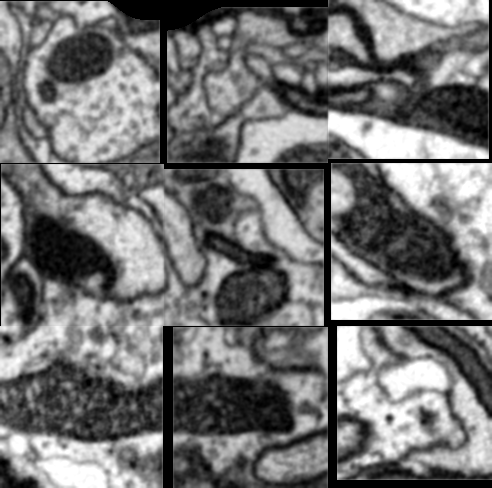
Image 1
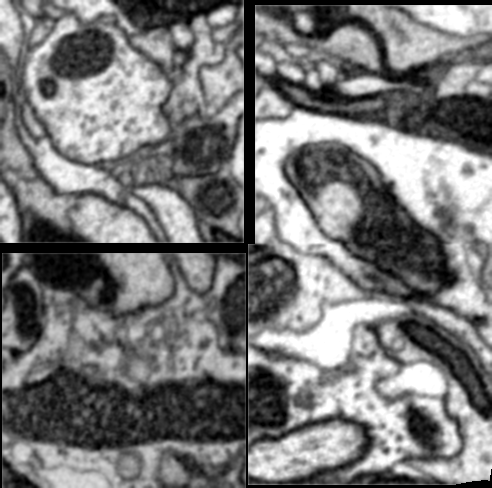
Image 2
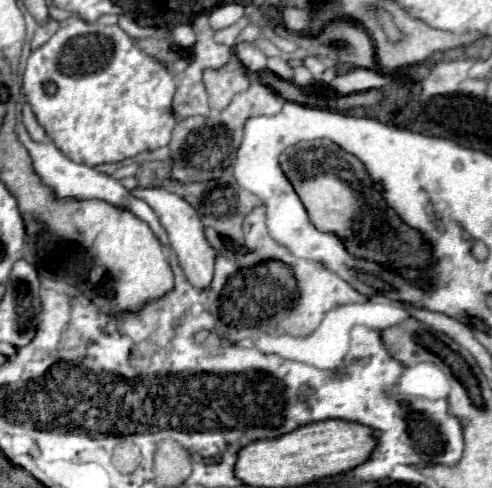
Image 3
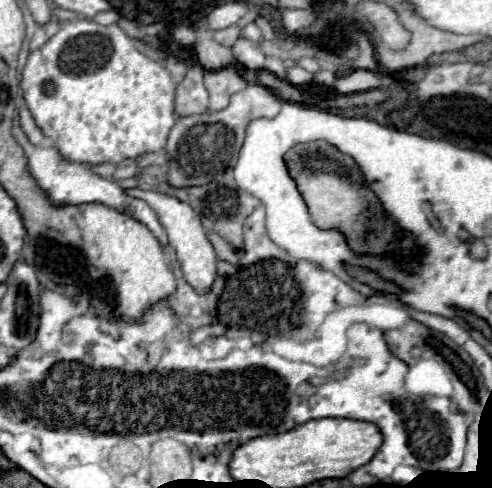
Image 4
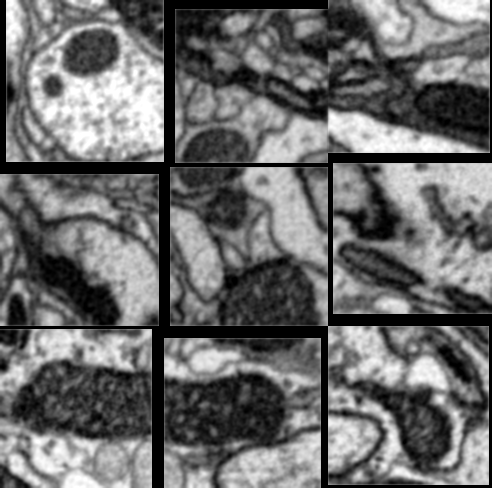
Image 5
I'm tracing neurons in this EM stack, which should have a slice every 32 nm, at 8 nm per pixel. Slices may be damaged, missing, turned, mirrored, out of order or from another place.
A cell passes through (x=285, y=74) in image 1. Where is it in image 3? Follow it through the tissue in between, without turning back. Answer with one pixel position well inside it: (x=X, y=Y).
(x=281, y=69)

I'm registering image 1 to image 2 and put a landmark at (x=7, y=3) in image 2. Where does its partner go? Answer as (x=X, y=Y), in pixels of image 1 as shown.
(x=5, y=6)

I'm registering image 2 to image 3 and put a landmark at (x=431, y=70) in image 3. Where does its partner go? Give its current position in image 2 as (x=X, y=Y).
(x=440, y=75)

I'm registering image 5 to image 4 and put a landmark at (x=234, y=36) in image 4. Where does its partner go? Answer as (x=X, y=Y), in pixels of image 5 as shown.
(x=245, y=45)

